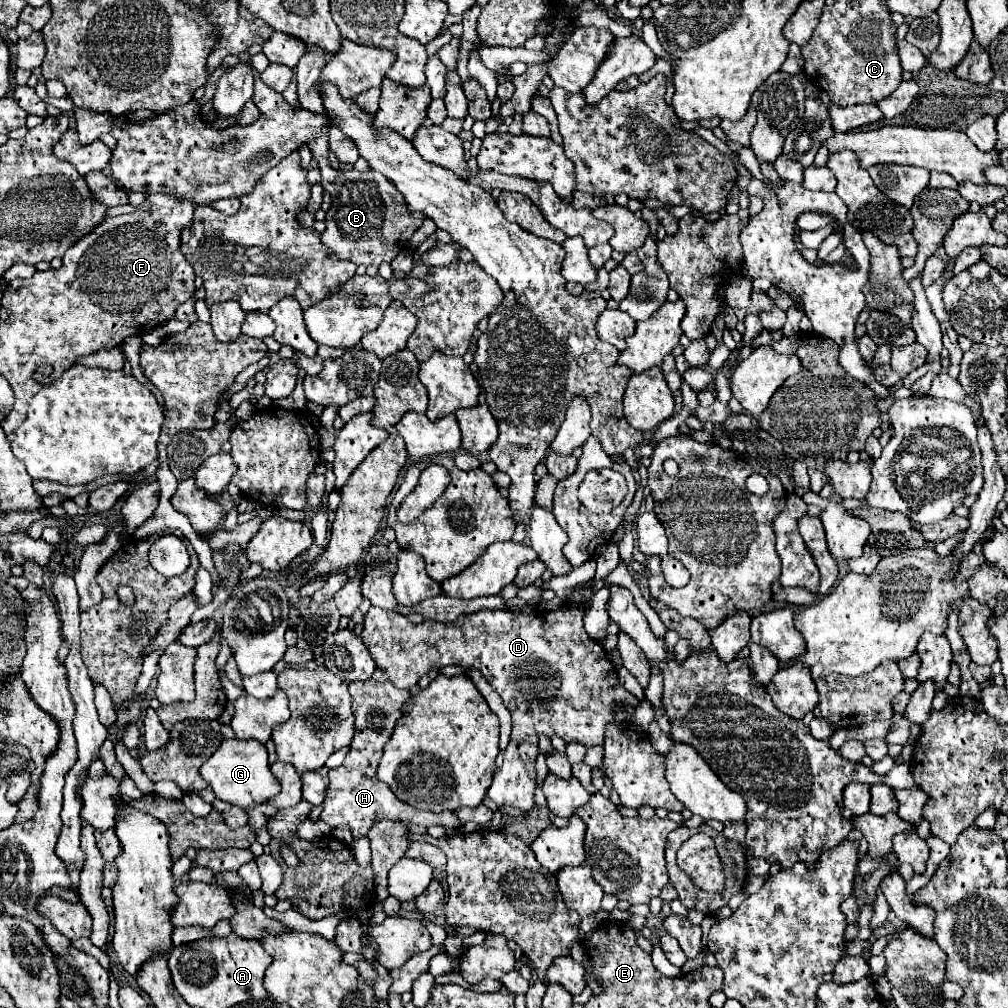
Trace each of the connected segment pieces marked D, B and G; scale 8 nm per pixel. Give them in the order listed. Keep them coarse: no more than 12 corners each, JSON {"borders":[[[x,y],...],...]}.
{"borders":[[[585,605],[411,623],[361,639],[397,689],[479,669],[513,717],[487,795],[535,807],[539,737],[603,745],[640,701]],[[307,143],[331,195],[321,233],[343,261],[391,263],[425,215],[381,173],[329,167]],[[225,739],[199,773],[245,811],[281,791],[265,745]]]}

